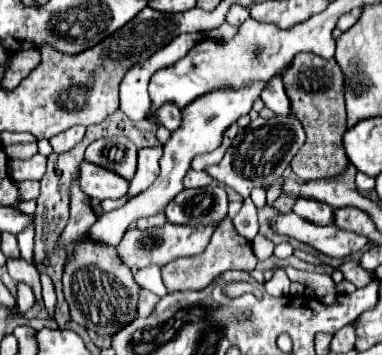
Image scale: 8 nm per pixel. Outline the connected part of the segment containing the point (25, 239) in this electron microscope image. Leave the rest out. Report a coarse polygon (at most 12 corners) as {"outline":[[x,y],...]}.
{"outline":[[33,225],[17,235],[21,257],[29,263],[33,259]]}

